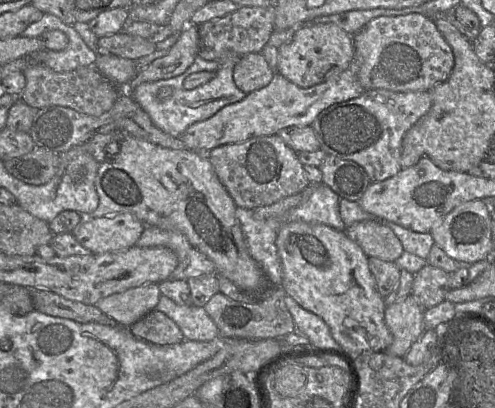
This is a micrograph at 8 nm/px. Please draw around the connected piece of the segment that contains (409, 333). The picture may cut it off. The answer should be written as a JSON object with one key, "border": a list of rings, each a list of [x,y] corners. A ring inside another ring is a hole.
{"border":[[[412,295],[403,301],[386,306],[385,324],[393,336],[391,345],[384,351],[404,358],[407,351],[426,330],[424,308]]]}

